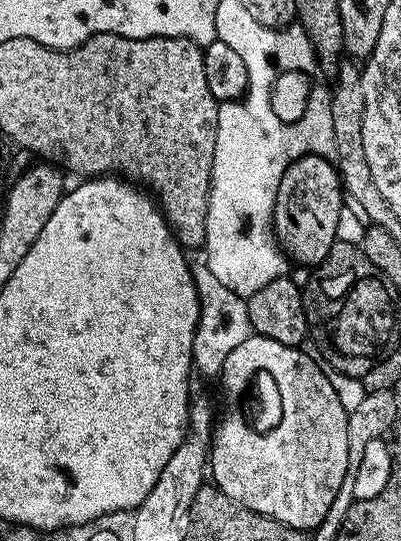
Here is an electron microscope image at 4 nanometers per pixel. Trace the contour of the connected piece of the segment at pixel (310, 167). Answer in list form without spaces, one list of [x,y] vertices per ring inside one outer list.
[[[307,154],[288,167],[272,210],[272,229],[276,231],[281,250],[293,263],[301,262],[312,268],[328,255],[338,240],[336,229],[340,226],[340,209],[344,202],[346,198],[342,193],[339,173],[327,157]]]

